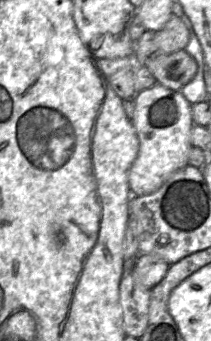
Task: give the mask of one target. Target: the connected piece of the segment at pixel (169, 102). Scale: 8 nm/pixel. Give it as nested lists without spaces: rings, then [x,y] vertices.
[[[161,84],[136,93],[134,115],[131,120],[135,127],[139,149],[128,176],[130,191],[143,196],[157,191],[176,171],[188,164],[192,147],[190,133],[193,127],[191,104],[180,91],[174,91]]]

